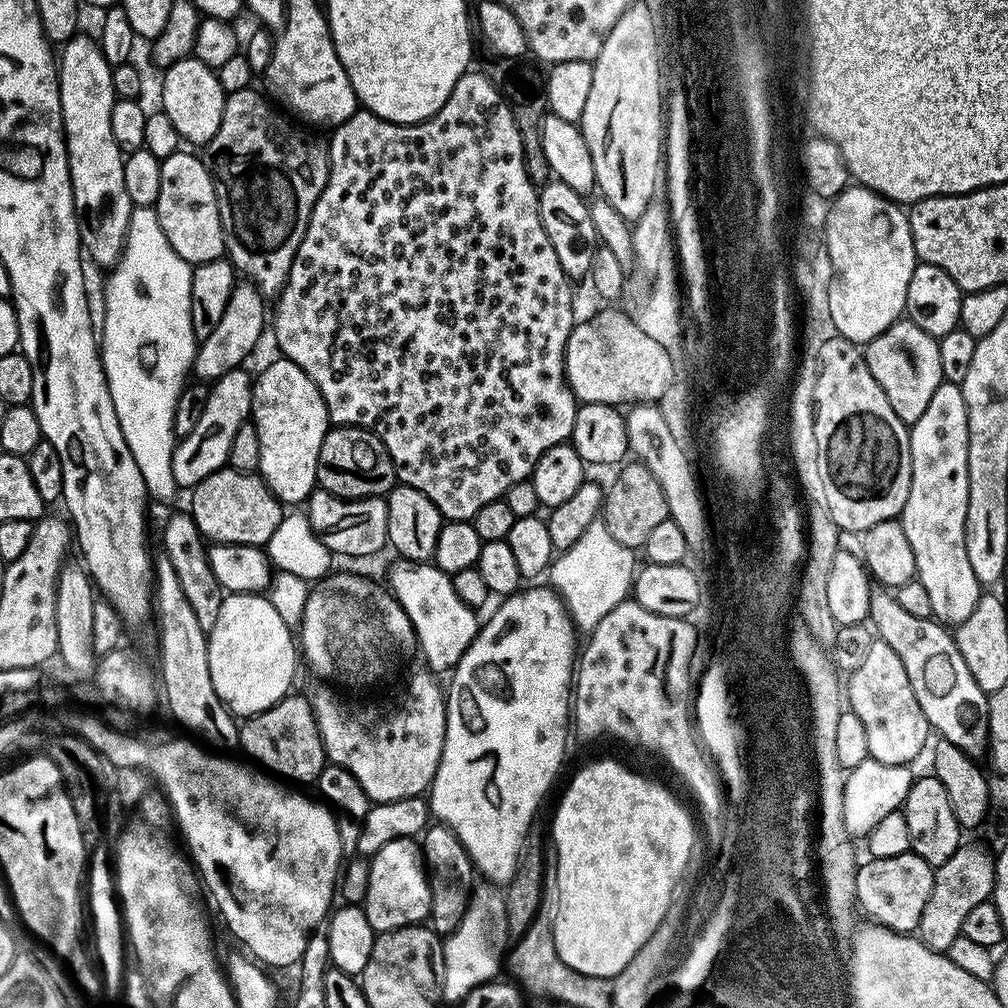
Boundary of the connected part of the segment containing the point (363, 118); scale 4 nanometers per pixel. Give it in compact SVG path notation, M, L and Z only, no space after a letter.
M469 70L464 73L462 78L450 90L450 98L442 107L434 113L429 120L419 120L416 124L395 124L389 120L378 118L370 111L358 110L346 122L335 125L333 136L328 140L328 181L310 214L310 222L306 226L306 234L298 246L298 254L294 254L294 262L290 266L290 274L284 283L284 289L280 295L275 297L276 313L270 316L270 332L276 335L276 344L280 347L279 355L285 360L294 362L306 373L318 386L322 398L326 402L328 419L333 425L358 424L362 428L371 428L376 437L386 446L390 458L396 467L397 481L406 486L414 486L414 490L422 490L434 506L438 506L441 516L445 521L467 520L472 521L474 514L482 510L489 502L503 500L505 494L518 482L529 479L542 454L554 446L565 443L571 437L574 430L574 414L578 407L576 395L570 390L568 379L564 376L564 355L566 354L566 342L572 333L572 327L578 322L578 316L572 309L572 288L570 277L562 270L558 262L558 254L554 254L554 246L550 246L550 237L546 235L546 230L542 226L540 217L540 198L537 185L533 184L532 179L526 174L526 162L524 161L524 151L522 150L522 138L516 125L516 119L512 113L512 106L505 100L504 95L492 85L491 80L483 71L475 72Z

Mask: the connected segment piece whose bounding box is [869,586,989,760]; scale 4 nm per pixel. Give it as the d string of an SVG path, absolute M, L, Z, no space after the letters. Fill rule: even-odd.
M880 586L872 589L869 619L877 637L886 642L901 659L914 689L914 696L918 700L918 706L922 707L929 727L933 731L938 730L943 739L958 746L972 759L984 758L987 755L989 742L989 695L978 686L978 682L974 681L969 666L963 661L961 651L957 648L953 633L933 617L919 618L907 613L898 604L895 595Z

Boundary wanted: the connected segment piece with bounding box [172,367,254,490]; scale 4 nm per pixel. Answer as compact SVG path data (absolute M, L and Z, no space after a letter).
M243 367L222 374L208 389L206 407L202 410L202 418L198 418L194 430L186 434L177 443L172 452L174 478L181 489L191 490L210 474L225 467L230 454L230 442L234 442L234 434L246 423L252 415L252 386L253 377L244 373Z

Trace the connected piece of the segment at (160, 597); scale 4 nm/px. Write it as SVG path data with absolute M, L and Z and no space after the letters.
M161 555L154 564L155 624L160 631L158 676L162 681L163 699L168 699L173 718L188 731L185 733L199 738L205 745L219 746L224 750L235 749L240 742L240 724L218 698L214 682L210 682L208 634L202 630L202 626L198 626L198 618L174 574L174 566L165 555Z

